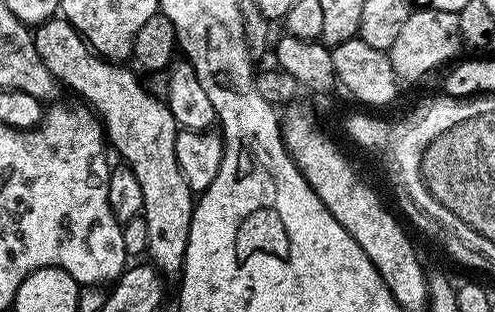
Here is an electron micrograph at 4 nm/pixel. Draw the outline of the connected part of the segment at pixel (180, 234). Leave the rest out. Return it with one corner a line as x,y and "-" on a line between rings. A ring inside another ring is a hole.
56,16
34,27
35,47
45,60
49,72
60,83
65,82
80,94
82,101
103,123
106,141
110,149
124,158
126,169
137,176
141,184
145,228
149,228
146,257
164,279
178,279
183,272
183,257
187,251
191,214
196,199
193,191
181,176
177,164
175,141
179,130
173,112
162,97
150,94
143,82
127,67
115,60
96,54
79,31
67,19
-
112,146
112,147
111,147

